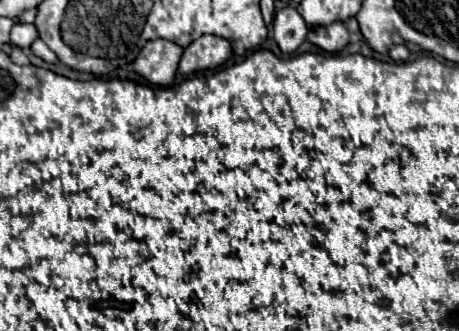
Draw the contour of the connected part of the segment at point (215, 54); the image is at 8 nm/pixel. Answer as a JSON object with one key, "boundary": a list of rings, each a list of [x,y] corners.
{"boundary":[[[201,35],[189,47],[185,47],[183,57],[179,61],[179,73],[189,75],[195,71],[215,69],[231,57],[231,43],[215,37],[215,35]]]}

